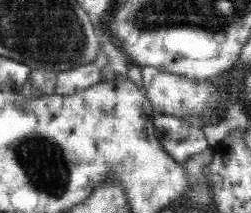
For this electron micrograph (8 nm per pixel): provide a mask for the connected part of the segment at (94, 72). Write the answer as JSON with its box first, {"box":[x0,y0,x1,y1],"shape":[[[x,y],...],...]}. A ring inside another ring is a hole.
{"box":[56,53,107,95],"shape":[[[101,53],[96,60],[83,64],[82,66],[57,73],[56,92],[67,95],[84,90],[87,86],[92,86],[103,81],[107,81],[102,76],[107,58]]]}

